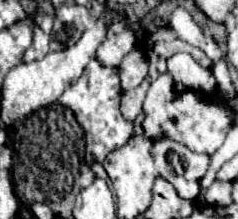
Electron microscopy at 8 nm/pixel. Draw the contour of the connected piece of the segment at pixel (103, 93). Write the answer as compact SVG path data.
M96 59L88 63L82 77L74 85L70 85L70 89L66 89L58 101L60 101L60 105L74 111L76 121L84 129L84 139L86 139L84 157L86 157L86 163L104 161L104 157L110 151L120 149L126 145L128 139L134 133L134 121L124 119L122 113L120 113L120 79L118 79L118 71L112 69L112 67L102 67Z

